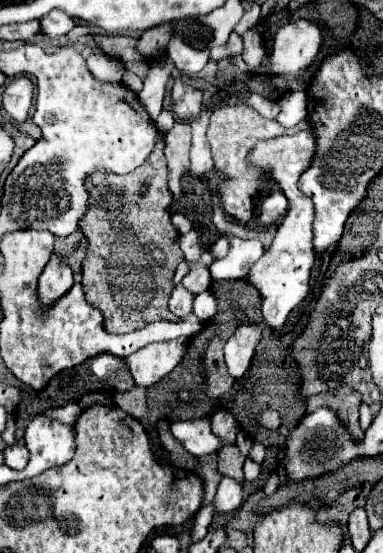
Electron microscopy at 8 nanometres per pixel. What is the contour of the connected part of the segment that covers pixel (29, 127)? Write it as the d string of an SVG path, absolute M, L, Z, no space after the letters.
M33 109L30 110L29 118L25 122L18 123L17 128L19 128L21 132L25 132L25 134L33 136L35 140L39 140L39 138L41 138L41 130L39 130L39 128L37 128L37 126L32 121L31 115L33 111L34 111Z

